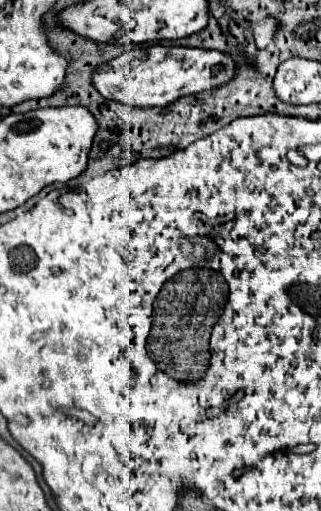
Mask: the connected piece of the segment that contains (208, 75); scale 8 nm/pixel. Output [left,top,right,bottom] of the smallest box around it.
[92,46,236,108]

